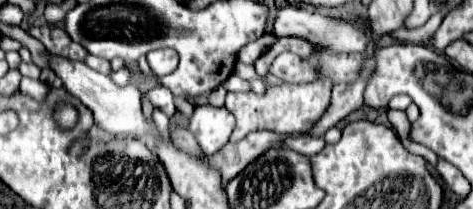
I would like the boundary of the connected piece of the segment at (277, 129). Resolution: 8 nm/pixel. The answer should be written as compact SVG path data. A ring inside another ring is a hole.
M317 81L317 83L301 83L301 85L267 85L263 95L257 93L227 93L225 107L235 115L237 125L231 133L231 141L243 139L247 133L253 131L273 131L273 133L307 133L327 111L331 103L331 81Z

